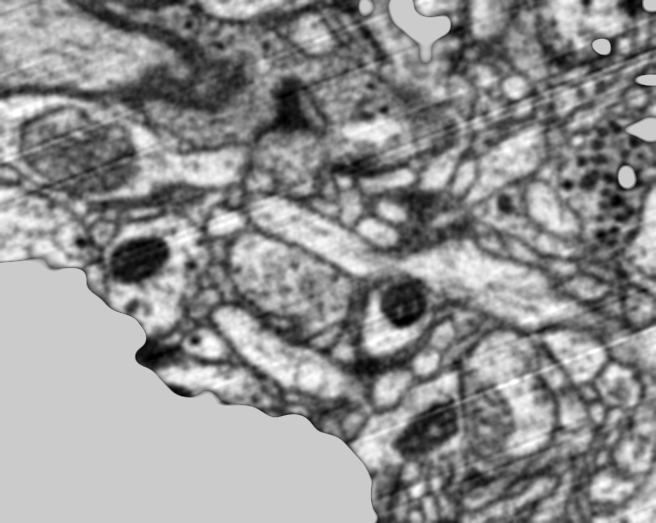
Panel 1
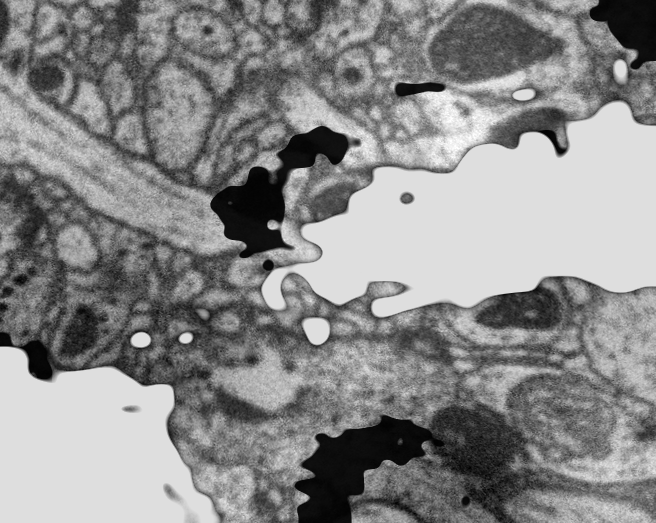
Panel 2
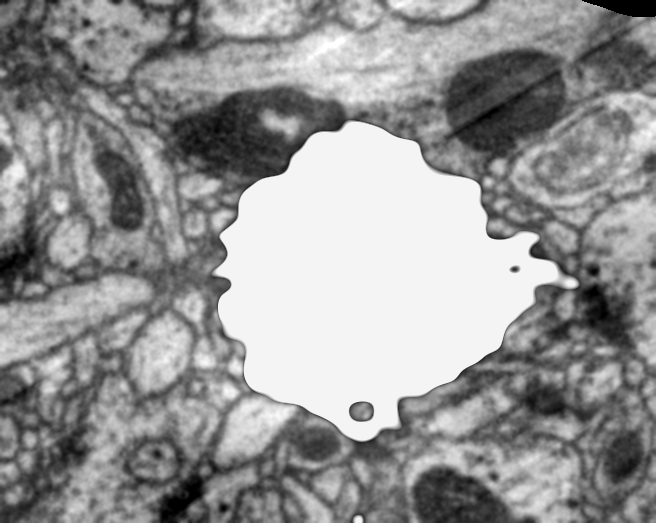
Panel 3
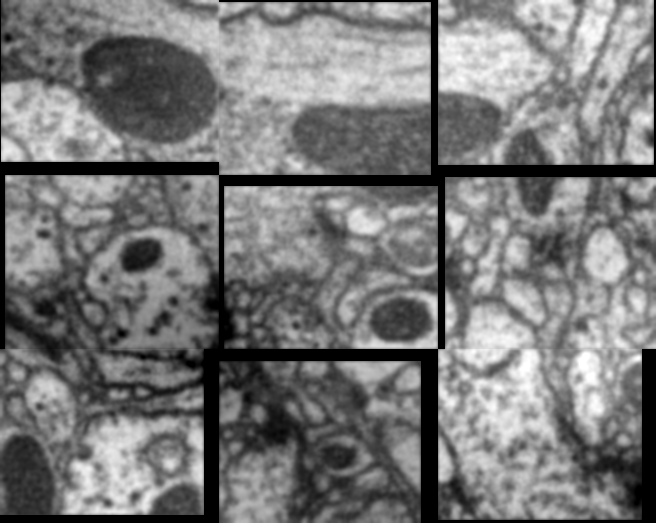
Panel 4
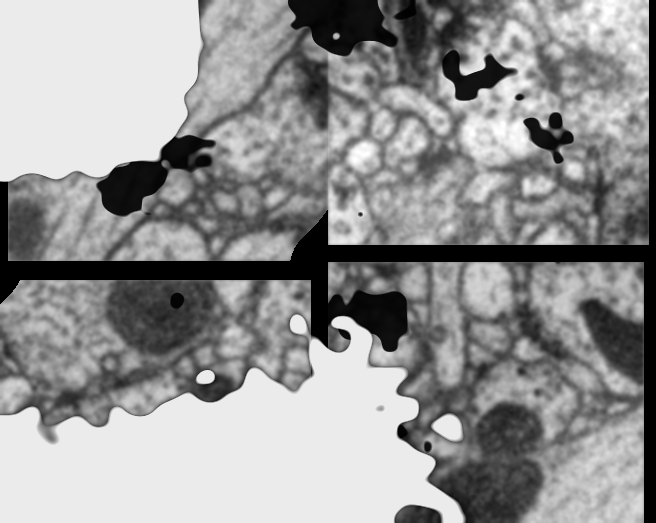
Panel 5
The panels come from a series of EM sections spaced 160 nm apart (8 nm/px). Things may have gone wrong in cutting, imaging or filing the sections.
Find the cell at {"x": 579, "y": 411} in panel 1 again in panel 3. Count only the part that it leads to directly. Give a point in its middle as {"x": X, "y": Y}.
{"x": 85, "y": 353}

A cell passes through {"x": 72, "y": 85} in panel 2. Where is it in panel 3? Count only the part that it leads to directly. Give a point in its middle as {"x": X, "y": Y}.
{"x": 7, "y": 394}

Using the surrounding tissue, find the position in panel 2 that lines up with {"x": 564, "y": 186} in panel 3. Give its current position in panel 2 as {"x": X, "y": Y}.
{"x": 559, "y": 386}

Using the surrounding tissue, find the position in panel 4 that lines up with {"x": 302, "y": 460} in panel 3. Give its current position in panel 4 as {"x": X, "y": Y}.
{"x": 337, "y": 472}

